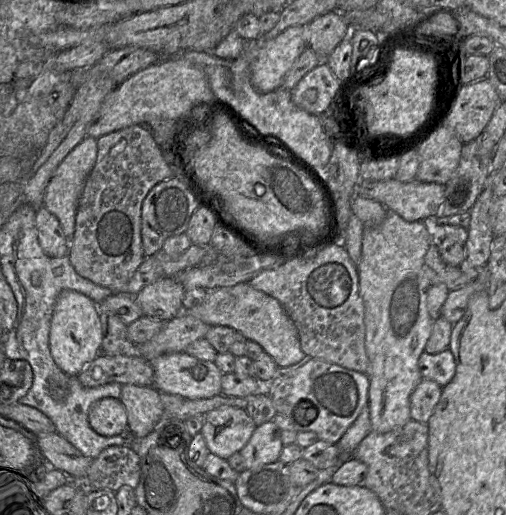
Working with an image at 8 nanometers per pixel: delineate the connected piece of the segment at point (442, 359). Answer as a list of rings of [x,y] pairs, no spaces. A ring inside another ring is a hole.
[[[449,348],[436,354],[423,351],[418,360],[418,367],[424,379],[435,381],[441,387],[446,386],[456,372],[455,359]]]

